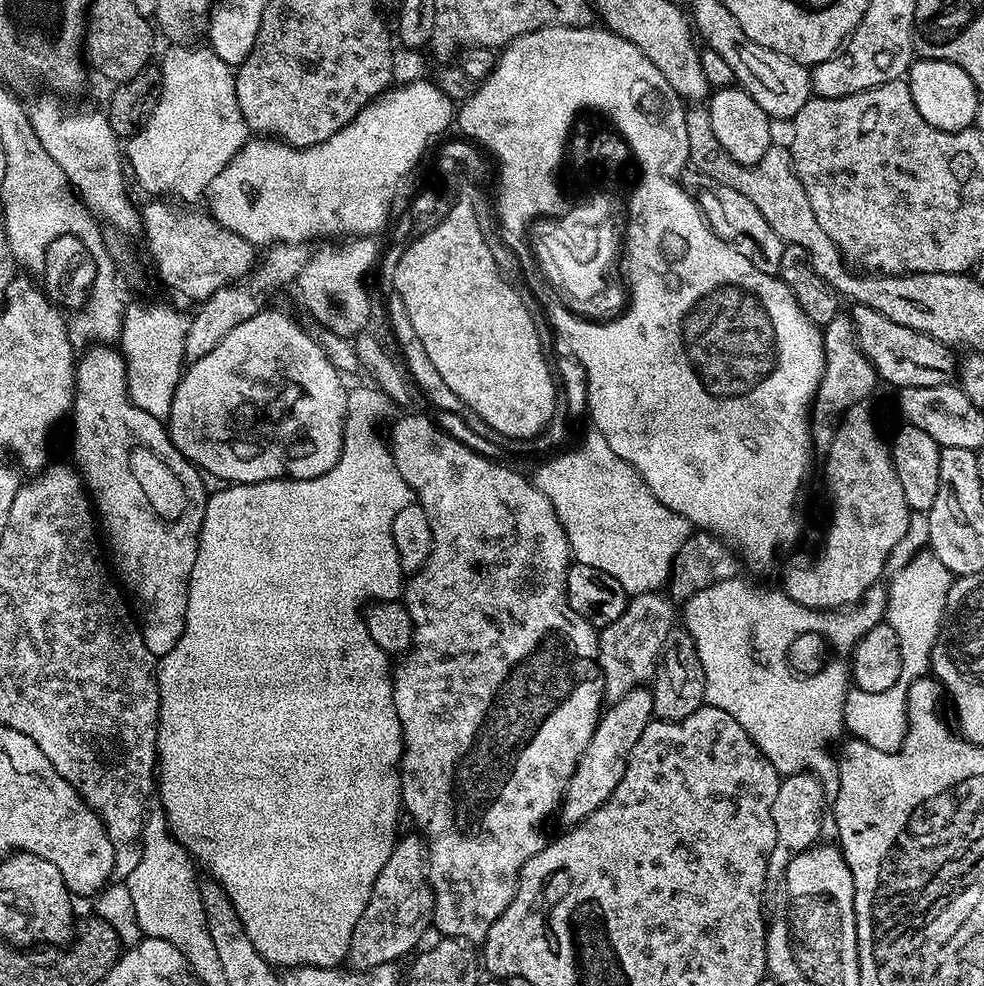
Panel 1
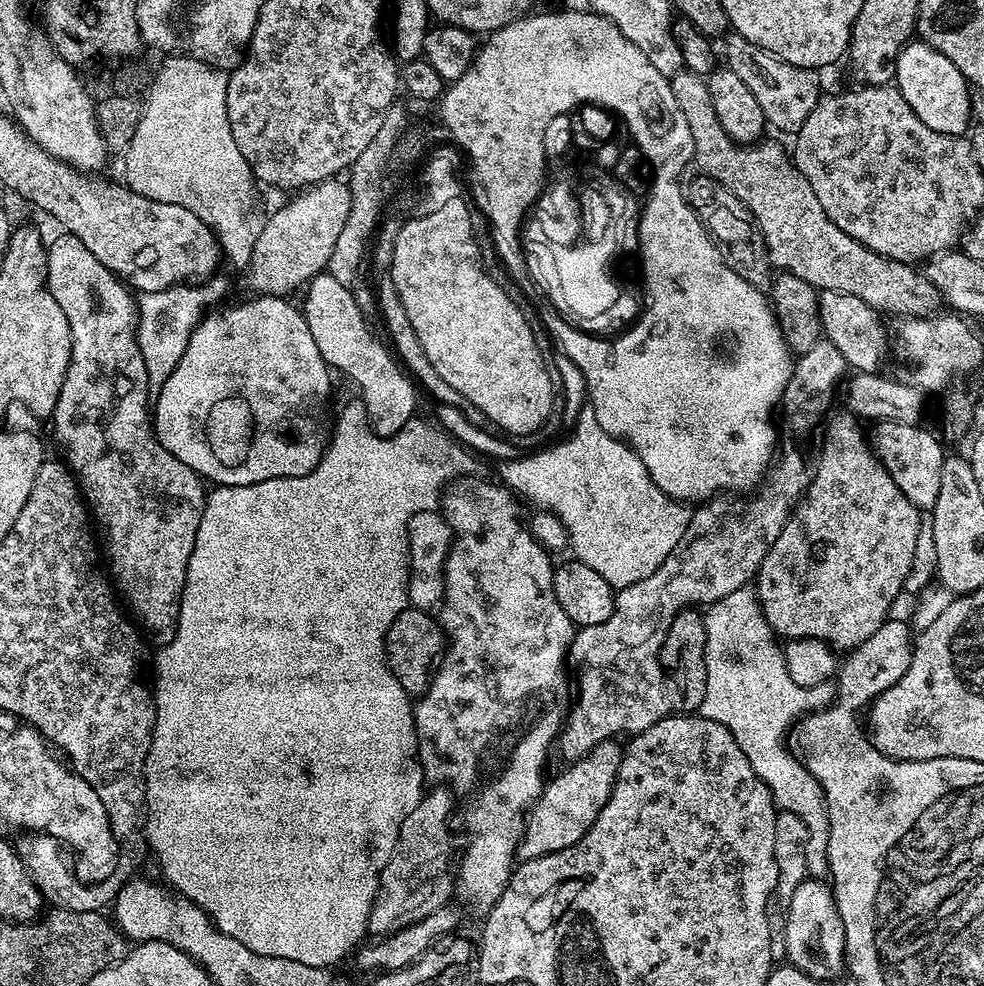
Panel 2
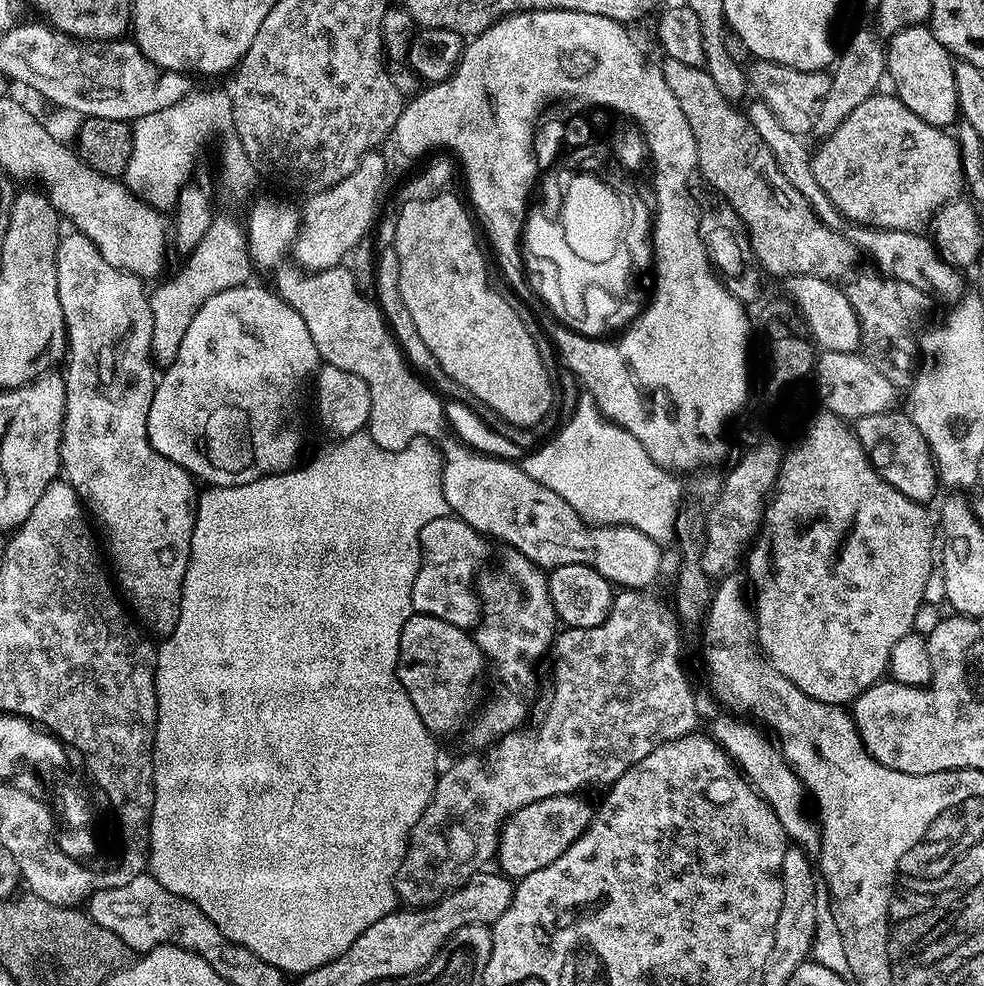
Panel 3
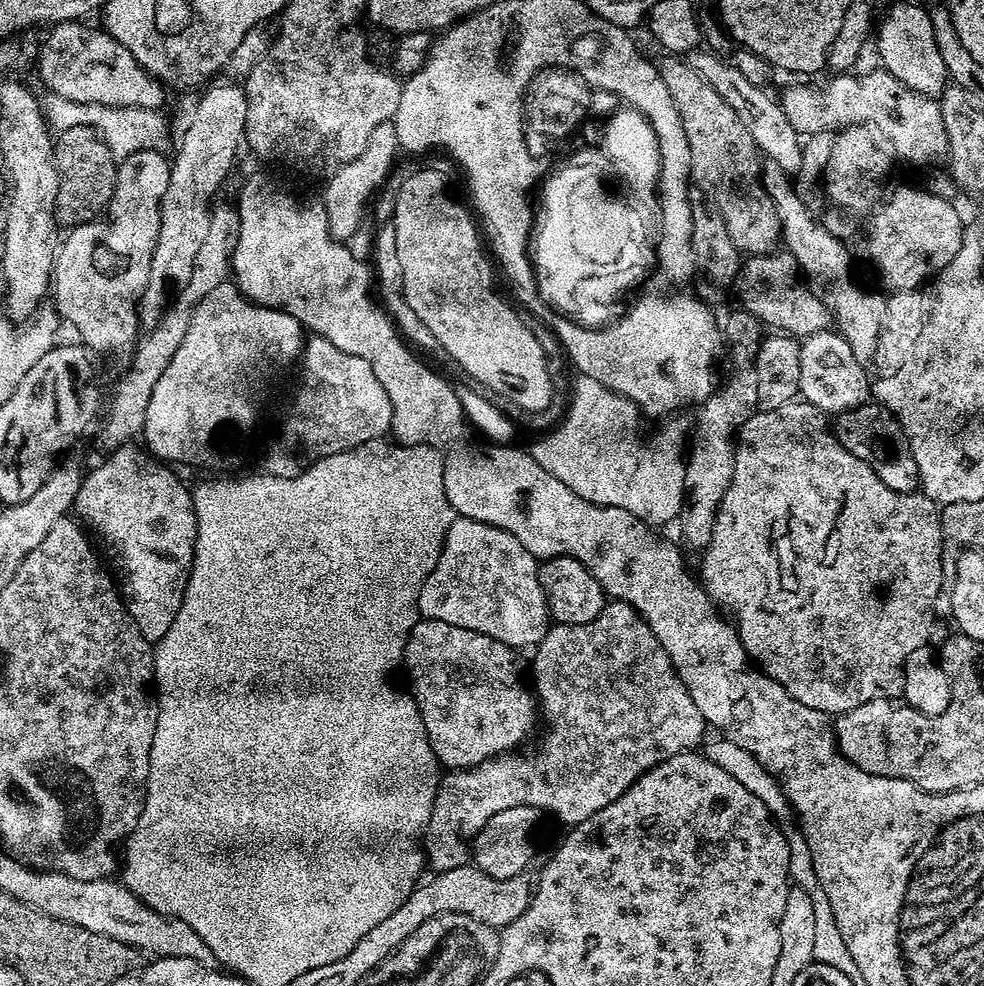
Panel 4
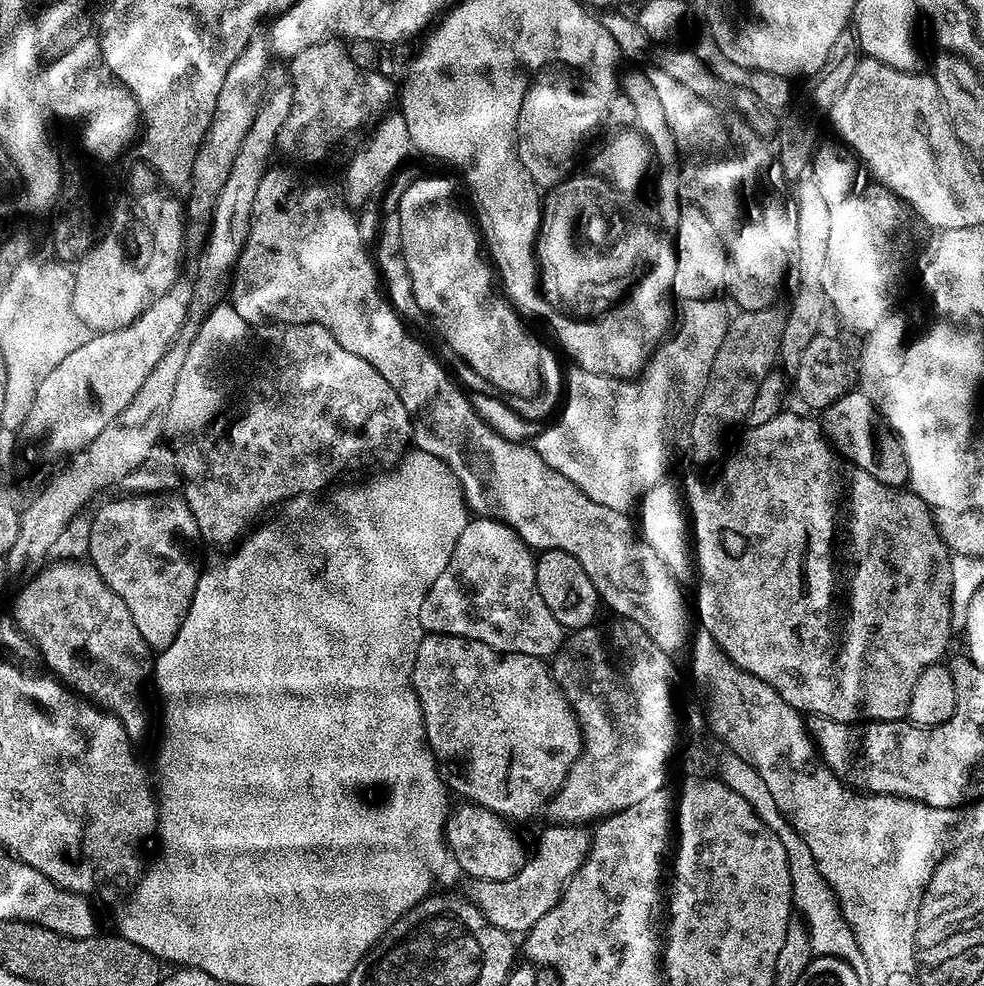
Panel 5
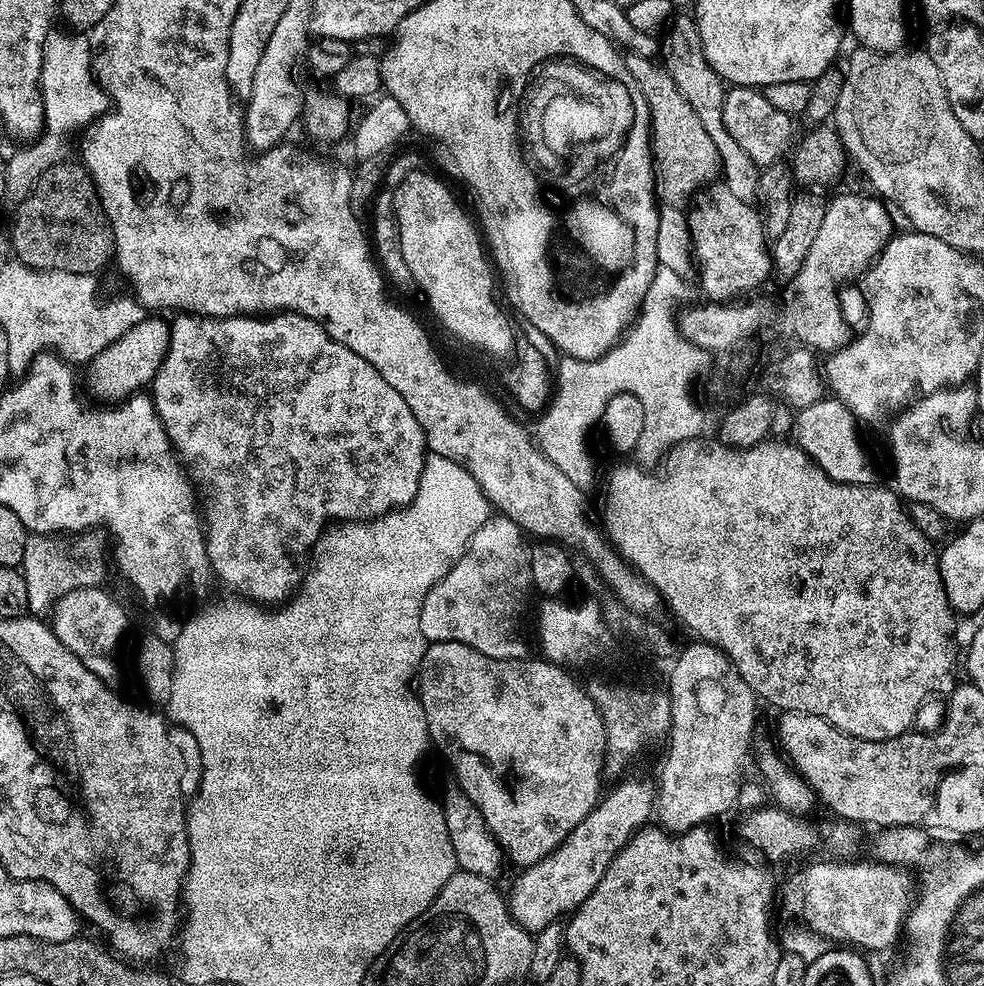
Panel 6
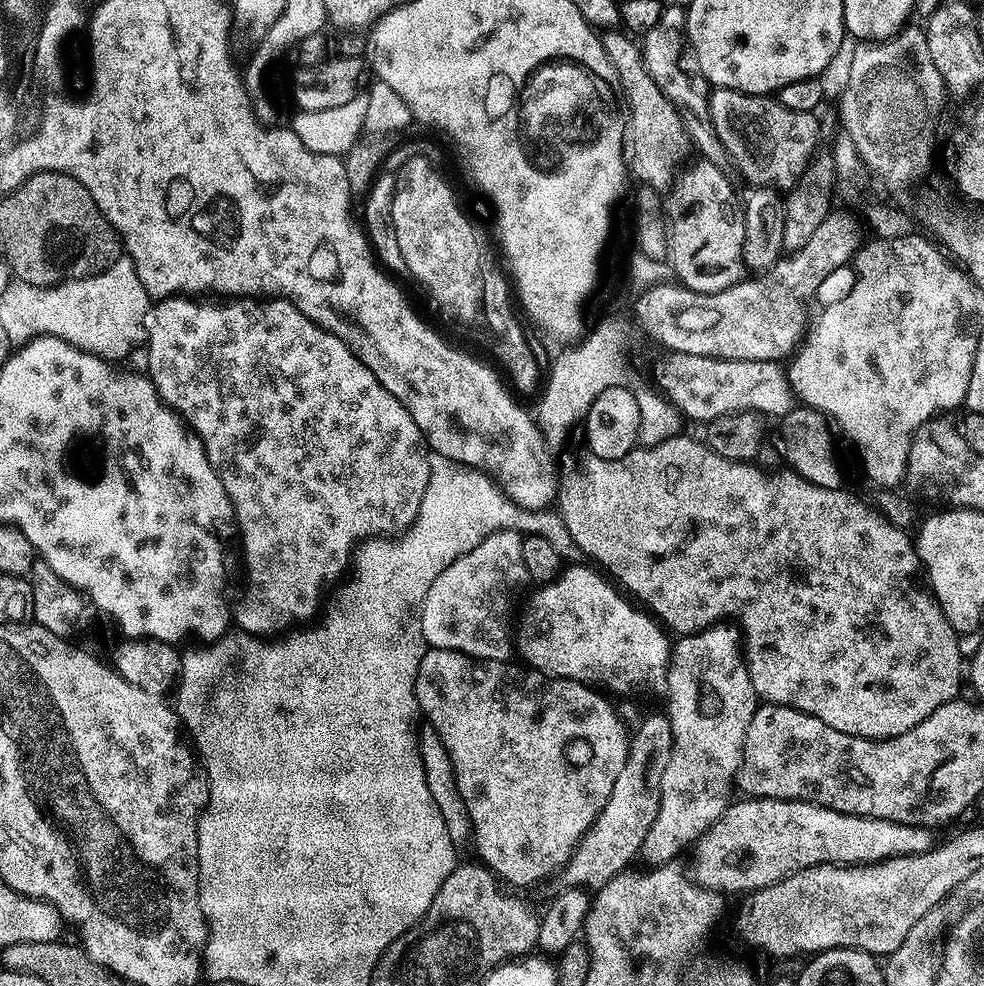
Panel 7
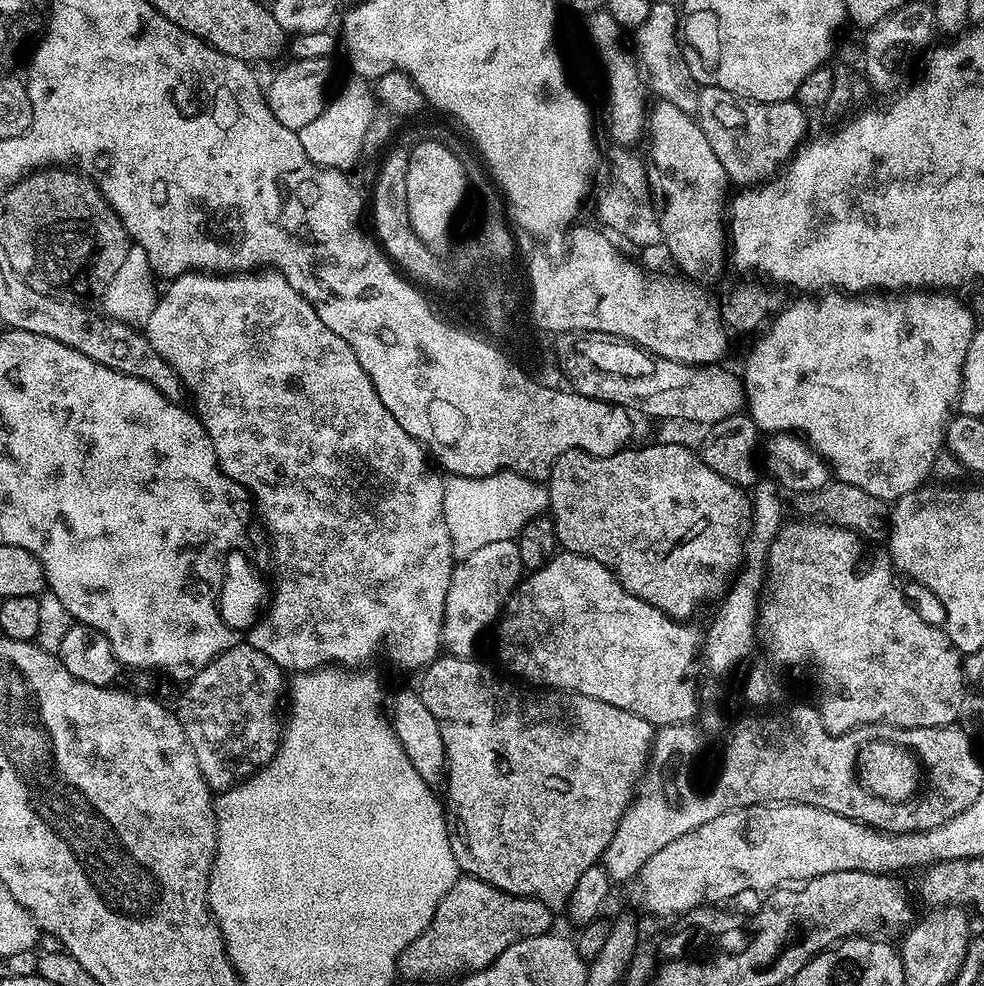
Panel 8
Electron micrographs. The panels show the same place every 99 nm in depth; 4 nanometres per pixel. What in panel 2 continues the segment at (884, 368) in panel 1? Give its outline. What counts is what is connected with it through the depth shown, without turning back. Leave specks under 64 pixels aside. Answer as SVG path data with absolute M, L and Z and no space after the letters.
M820 292L820 327L823 335L842 354L845 365L856 372L880 372L880 363L888 352L888 332L884 329L881 313L871 308L862 298L841 292Z

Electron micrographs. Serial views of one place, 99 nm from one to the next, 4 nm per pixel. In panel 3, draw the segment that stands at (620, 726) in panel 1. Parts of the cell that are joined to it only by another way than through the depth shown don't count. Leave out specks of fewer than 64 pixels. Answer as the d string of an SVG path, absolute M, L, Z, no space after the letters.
M580 794L542 798L542 802L530 802L530 806L522 806L522 810L509 816L498 833L494 853L495 863L500 863L499 871L518 882L526 874L550 866L554 858L561 856L579 838L592 819L593 805L588 805L584 798Z

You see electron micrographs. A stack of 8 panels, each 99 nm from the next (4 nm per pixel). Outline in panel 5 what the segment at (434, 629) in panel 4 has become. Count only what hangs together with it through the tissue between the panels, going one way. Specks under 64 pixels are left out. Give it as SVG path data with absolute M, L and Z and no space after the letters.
M429 632L422 637L416 651L416 661L412 671L412 689L415 690L416 697L420 700L424 711L424 729L428 735L428 745L432 747L437 765L446 773L447 787L455 795L457 792L465 801L480 804L486 810L497 812L509 822L528 820L531 816L536 816L539 812L543 813L547 809L549 800L556 795L556 791L568 777L569 770L574 766L574 762L580 756L580 749L584 746L584 735L580 733L578 718L570 702L556 684L551 667L543 659L532 657L530 654L500 652L482 641L474 641L468 637L451 636L447 632Z

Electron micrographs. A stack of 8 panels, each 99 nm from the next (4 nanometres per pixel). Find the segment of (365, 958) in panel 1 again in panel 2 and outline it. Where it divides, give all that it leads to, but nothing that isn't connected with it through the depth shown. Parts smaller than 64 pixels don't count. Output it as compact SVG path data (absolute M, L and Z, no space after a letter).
M433 787L420 797L418 806L414 806L406 822L402 822L398 842L390 854L390 862L386 862L382 870L370 910L368 932L374 934L373 937L388 936L422 922L426 914L434 914L434 910L445 907L453 899L452 804L454 808L454 797L449 789Z

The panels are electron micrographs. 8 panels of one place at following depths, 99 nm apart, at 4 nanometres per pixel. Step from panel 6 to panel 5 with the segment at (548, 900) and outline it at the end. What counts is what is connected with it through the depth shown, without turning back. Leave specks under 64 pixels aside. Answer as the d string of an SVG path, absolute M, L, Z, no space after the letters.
M559 822L551 825L540 836L536 853L525 859L522 870L514 878L505 880L473 879L467 895L477 904L484 917L494 926L509 934L527 934L550 909L560 901L564 888L574 878L574 874L584 864L588 850L592 847L592 836L584 826L573 826Z

